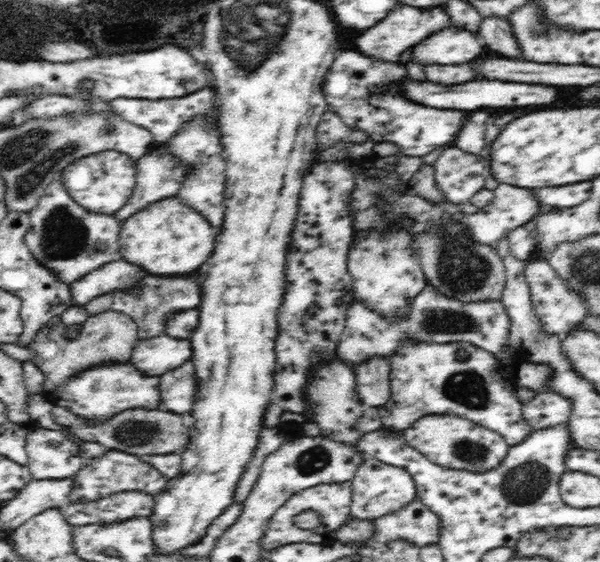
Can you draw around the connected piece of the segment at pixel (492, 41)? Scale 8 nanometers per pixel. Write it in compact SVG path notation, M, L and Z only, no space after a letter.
M489 16L481 20L478 34L486 50L491 50L503 58L523 58L521 47L511 30L509 20L498 16Z

